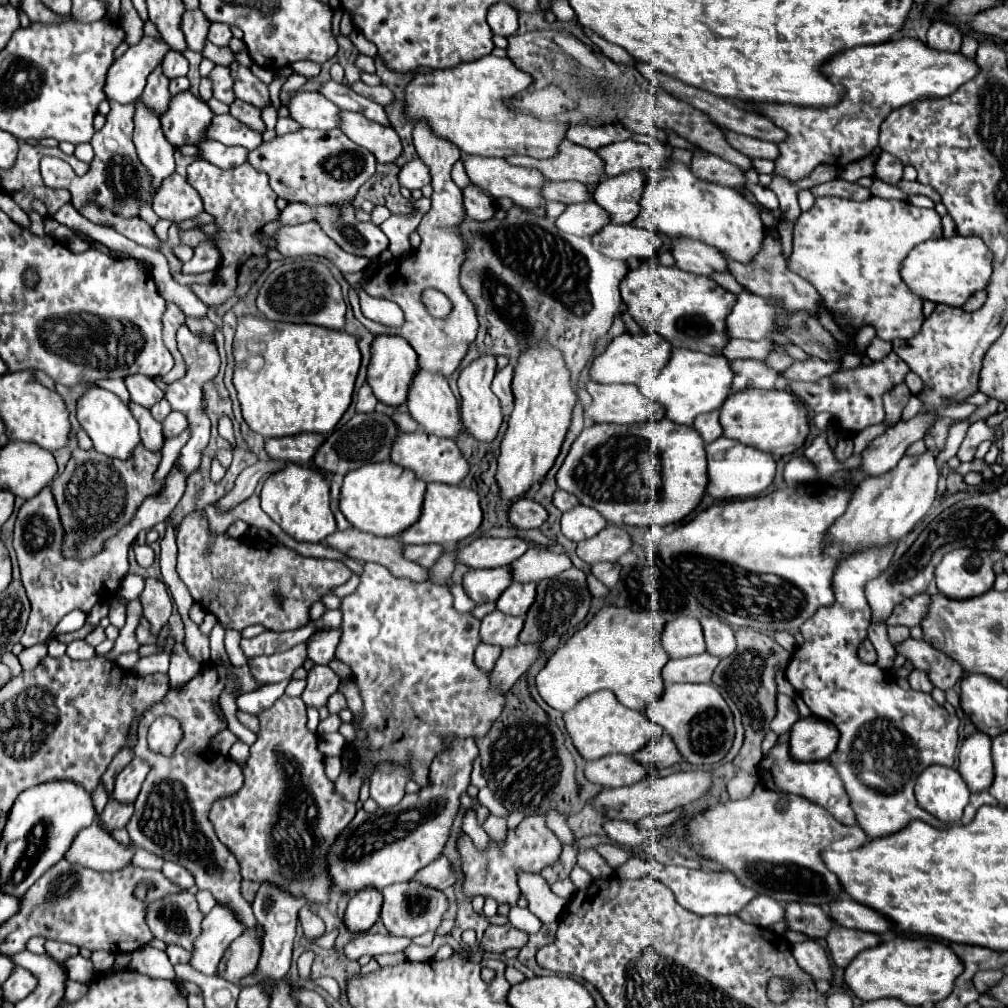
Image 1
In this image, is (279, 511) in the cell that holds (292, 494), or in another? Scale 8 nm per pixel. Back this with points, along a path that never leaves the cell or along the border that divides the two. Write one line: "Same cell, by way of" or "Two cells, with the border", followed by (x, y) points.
Same cell, by way of (284, 501)

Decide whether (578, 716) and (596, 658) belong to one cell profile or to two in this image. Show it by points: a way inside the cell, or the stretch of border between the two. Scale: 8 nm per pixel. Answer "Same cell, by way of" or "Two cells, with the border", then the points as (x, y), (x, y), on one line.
Two cells, with the border (563, 713), (573, 709), (587, 695), (606, 690), (612, 691), (615, 697), (618, 698), (619, 703), (622, 703), (625, 707), (635, 711), (645, 711)

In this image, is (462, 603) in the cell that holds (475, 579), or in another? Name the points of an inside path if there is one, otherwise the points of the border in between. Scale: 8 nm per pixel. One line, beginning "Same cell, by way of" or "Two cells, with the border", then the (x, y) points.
Two cells, with the border (462, 585), (465, 588), (465, 591), (467, 592), (469, 597), (476, 603), (476, 606)

